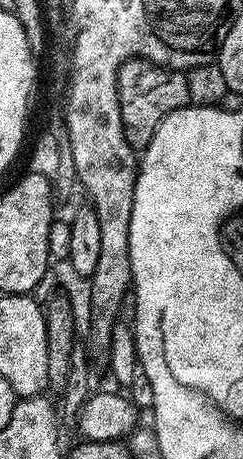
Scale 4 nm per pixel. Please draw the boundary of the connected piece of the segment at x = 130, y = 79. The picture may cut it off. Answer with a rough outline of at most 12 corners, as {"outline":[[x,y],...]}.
{"outline":[[145,58],[121,64],[126,142],[147,148],[189,103],[187,75]]}

